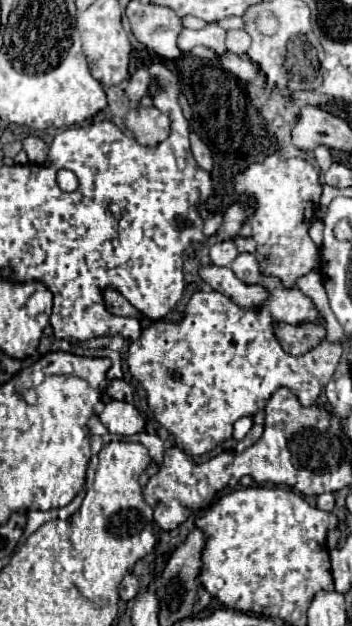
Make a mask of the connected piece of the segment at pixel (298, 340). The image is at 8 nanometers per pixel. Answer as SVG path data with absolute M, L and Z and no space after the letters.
M301 322L301 324L275 324L275 336L281 342L281 348L293 356L301 356L313 350L319 342L325 340L325 324L317 322Z

